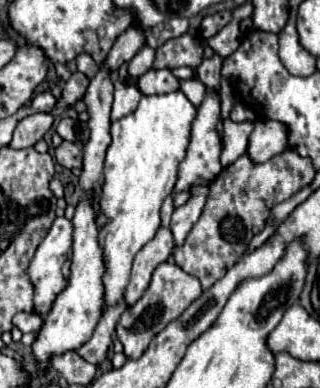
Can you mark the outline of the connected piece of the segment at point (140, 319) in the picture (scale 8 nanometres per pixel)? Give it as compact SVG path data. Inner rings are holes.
M162 262L152 274L152 282L150 282L148 290L142 294L142 298L134 306L130 306L122 314L120 322L116 324L116 336L124 344L126 358L140 358L142 352L148 348L150 340L166 324L176 320L192 304L192 300L196 300L200 294L202 294L200 282L194 276L186 274L180 266L176 266L172 262Z

